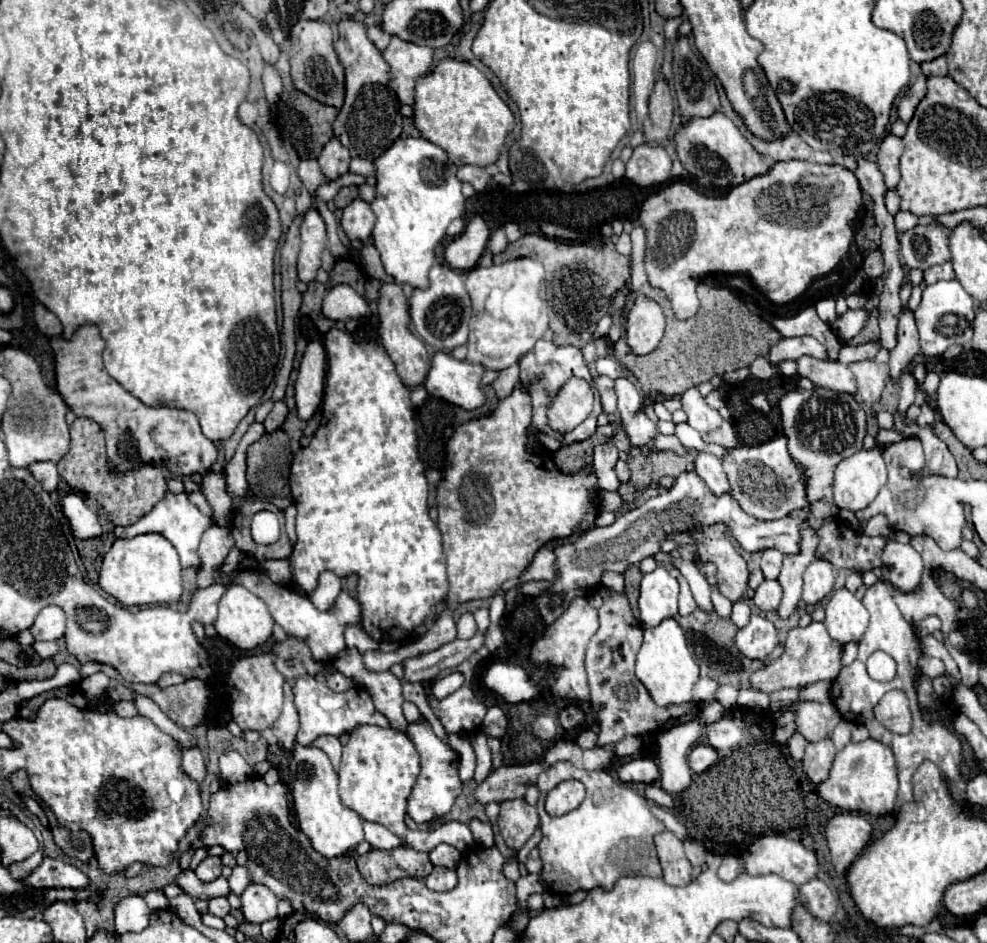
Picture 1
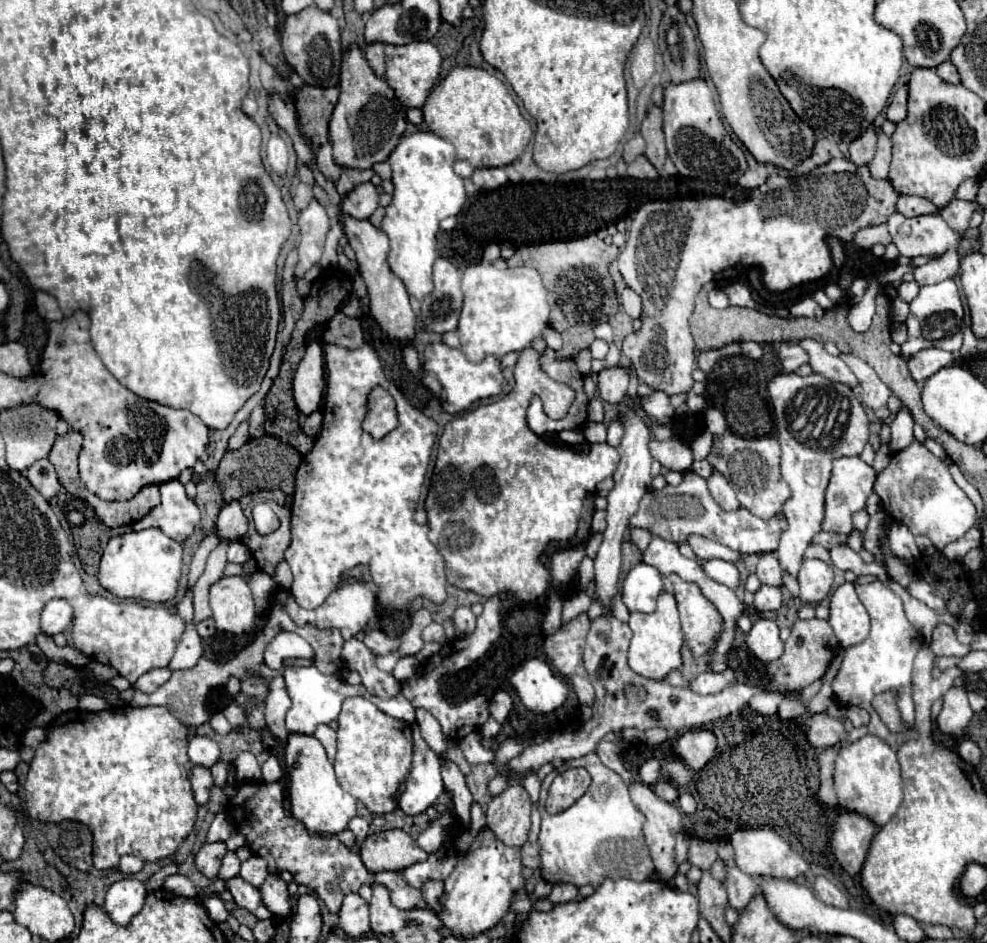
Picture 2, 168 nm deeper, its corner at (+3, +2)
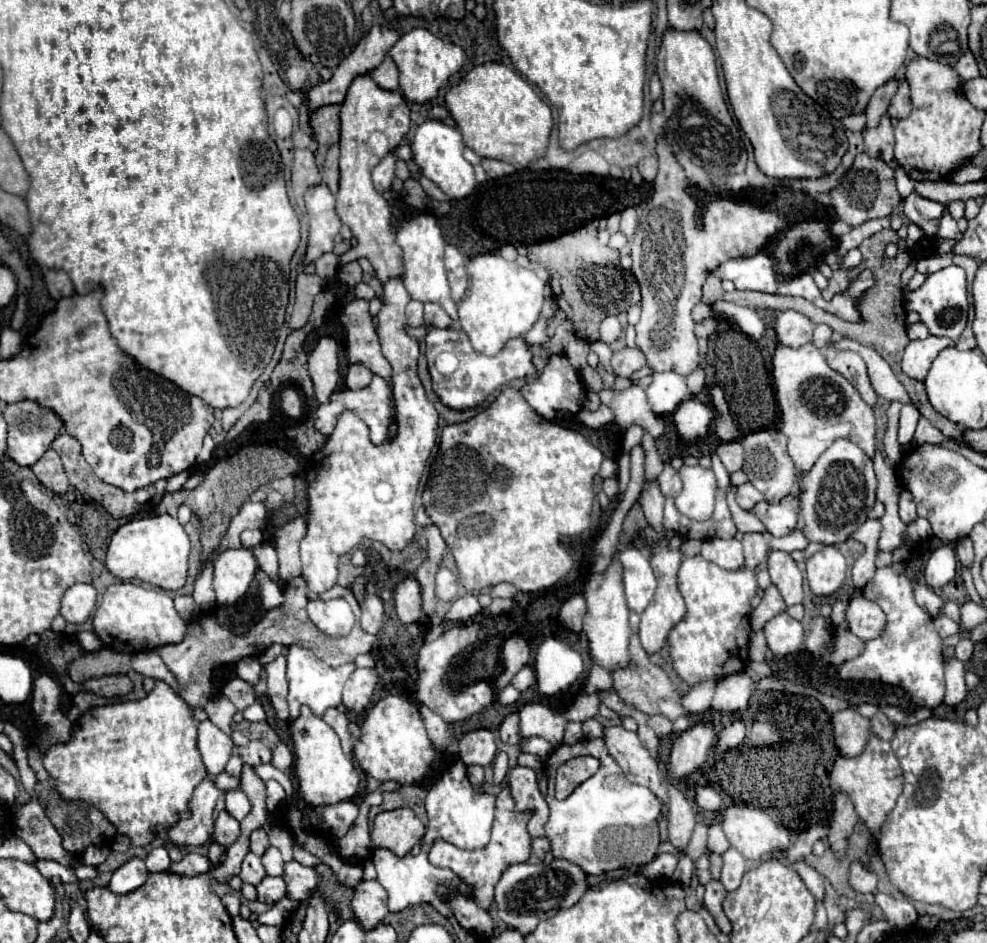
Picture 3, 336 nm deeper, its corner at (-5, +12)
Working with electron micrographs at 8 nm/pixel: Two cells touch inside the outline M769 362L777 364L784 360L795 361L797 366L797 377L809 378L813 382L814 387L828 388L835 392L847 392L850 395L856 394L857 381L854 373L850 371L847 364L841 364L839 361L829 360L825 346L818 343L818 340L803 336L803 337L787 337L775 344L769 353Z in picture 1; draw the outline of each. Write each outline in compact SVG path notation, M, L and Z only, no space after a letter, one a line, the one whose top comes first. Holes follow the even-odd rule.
M784 336L778 344L770 349L768 359L771 364L777 364L777 362L784 360L796 361L804 355L820 360L829 360L825 346L818 343L818 340L808 336Z
M801 356L795 361L797 377L809 378L814 387L856 394L857 381L847 364Z

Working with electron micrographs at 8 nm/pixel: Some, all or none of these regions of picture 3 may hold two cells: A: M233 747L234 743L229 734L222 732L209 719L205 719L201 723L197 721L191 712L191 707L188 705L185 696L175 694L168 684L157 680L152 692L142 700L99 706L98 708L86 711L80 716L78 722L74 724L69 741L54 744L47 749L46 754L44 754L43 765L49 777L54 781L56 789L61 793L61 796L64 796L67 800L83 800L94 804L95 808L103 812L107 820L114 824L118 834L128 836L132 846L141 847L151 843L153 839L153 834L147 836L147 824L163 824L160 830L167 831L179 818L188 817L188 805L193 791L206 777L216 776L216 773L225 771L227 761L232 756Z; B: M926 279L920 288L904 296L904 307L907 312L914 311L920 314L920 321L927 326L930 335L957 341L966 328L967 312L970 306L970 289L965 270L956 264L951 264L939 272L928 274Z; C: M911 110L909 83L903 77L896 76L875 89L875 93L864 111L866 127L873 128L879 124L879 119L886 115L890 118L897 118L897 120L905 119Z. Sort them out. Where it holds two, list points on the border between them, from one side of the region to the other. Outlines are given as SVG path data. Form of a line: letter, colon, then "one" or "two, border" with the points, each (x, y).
A: two, border (200, 723), (197, 728), (197, 749), (209, 775)
B: one
C: two, border (900, 78), (895, 93), (887, 105), (886, 114)

